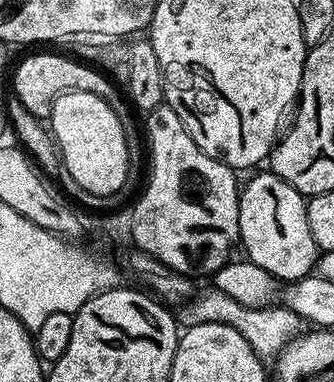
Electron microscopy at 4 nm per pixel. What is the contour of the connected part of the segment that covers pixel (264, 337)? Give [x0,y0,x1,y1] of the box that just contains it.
[181,288,301,360]

